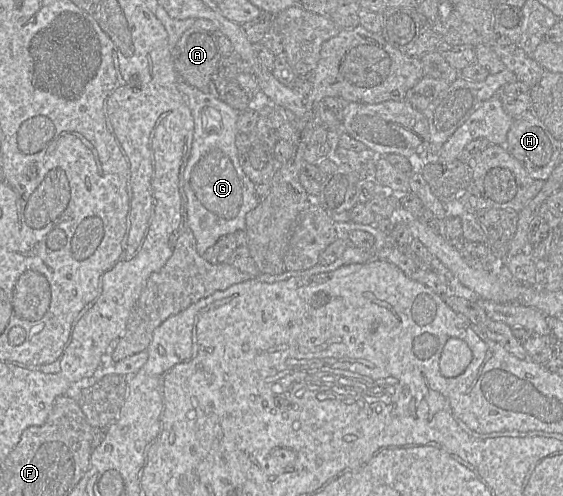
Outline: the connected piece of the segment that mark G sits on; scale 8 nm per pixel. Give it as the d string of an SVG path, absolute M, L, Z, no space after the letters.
M177 73L177 87L185 99L194 120L194 135L191 154L184 171L184 190L187 197L187 226L193 232L198 253L203 256L221 236L245 230L245 218L259 203L255 184L244 173L235 145L239 111L224 100L214 97L209 91L202 91L183 79Z

